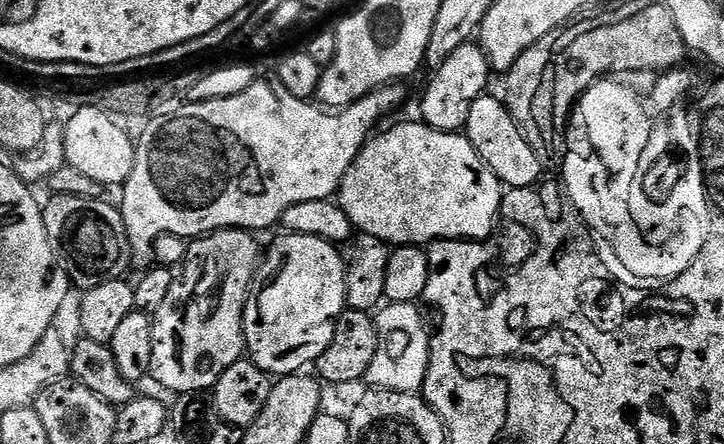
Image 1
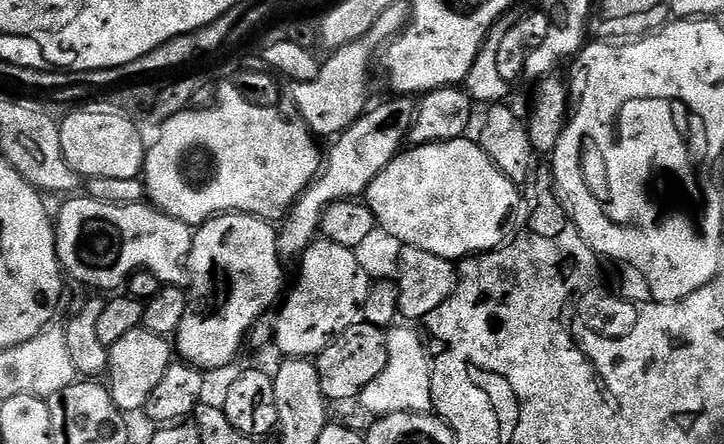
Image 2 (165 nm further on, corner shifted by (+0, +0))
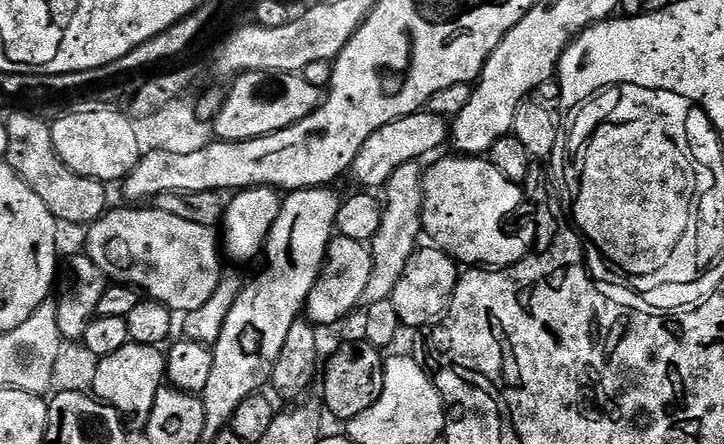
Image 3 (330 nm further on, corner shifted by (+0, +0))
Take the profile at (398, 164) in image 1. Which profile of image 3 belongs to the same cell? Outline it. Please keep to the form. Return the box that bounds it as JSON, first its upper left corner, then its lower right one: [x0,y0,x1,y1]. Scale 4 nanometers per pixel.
[420,154,526,266]

